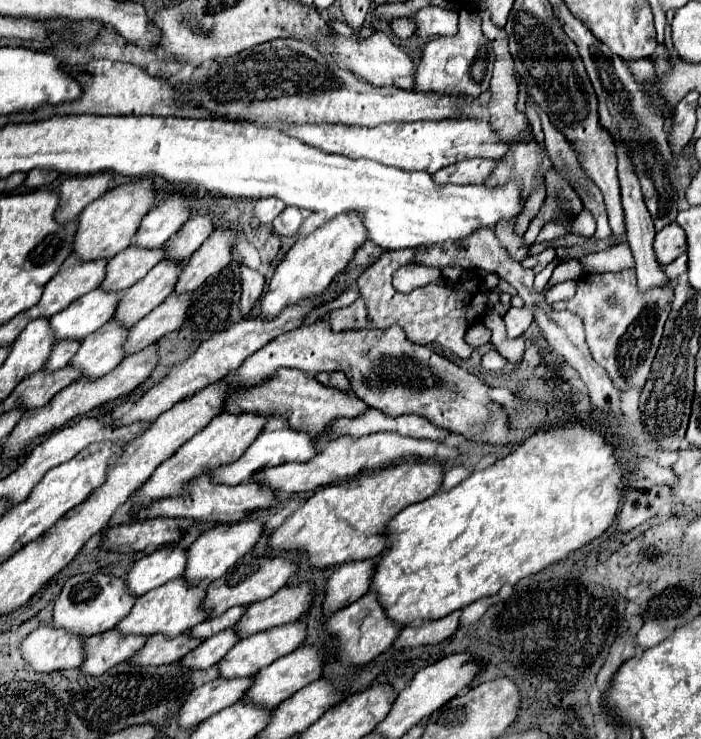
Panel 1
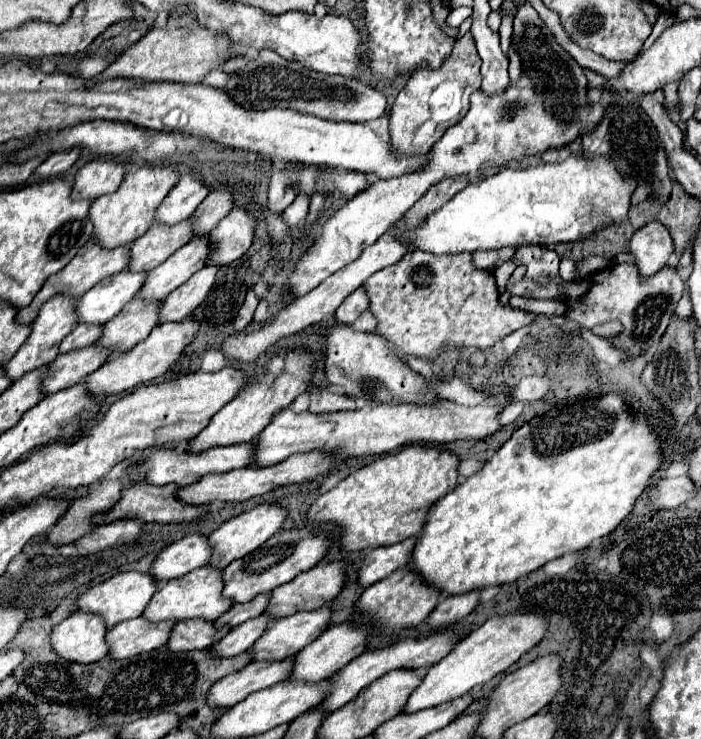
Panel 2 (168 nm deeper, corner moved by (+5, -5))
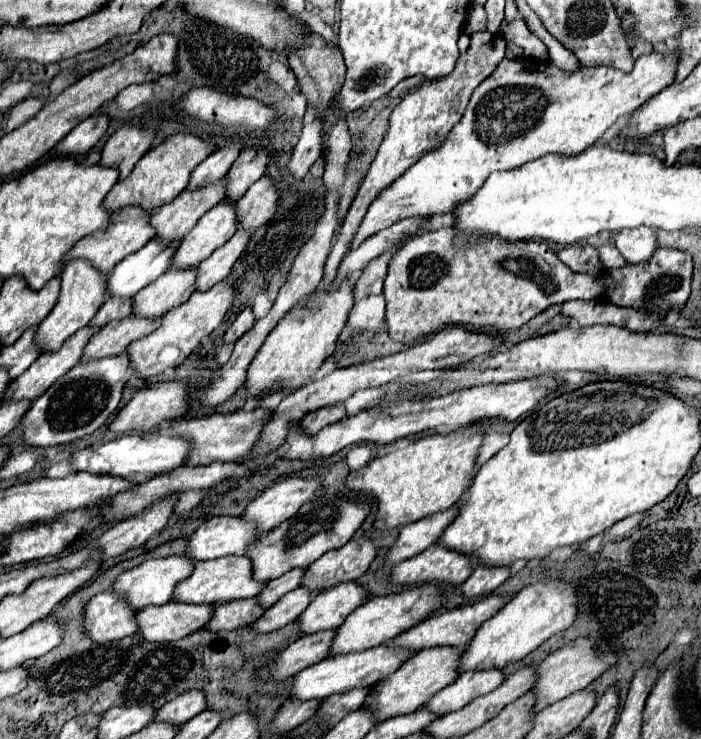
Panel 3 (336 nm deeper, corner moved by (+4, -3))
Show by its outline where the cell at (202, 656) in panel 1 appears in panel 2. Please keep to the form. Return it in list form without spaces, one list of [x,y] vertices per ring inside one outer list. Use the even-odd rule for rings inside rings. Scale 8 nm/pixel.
[[[260,614],[258,618],[252,618],[242,626],[234,628],[226,638],[222,638],[222,642],[214,646],[214,650],[218,650],[218,654],[226,654],[228,658],[234,654],[246,652],[268,630],[272,622],[274,618],[270,614]]]

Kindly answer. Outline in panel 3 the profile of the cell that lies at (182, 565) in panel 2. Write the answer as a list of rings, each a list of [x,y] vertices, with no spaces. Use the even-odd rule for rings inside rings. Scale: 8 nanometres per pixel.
[[[213,516],[191,534],[185,554],[191,560],[215,560],[229,554],[243,556],[251,540],[255,540],[251,524],[231,516]]]

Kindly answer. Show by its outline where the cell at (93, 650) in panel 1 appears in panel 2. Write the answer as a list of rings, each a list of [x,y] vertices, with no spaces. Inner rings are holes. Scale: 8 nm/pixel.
[[[144,616],[118,622],[108,632],[108,644],[110,644],[110,656],[112,658],[130,658],[142,652],[150,652],[156,648],[166,646],[170,632],[174,628],[174,620],[162,620],[162,622],[150,622]]]

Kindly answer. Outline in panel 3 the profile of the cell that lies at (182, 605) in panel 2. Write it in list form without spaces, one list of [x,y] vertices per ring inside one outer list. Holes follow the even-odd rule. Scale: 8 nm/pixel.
[[[225,556],[225,558],[215,558],[207,562],[197,562],[191,576],[175,586],[173,592],[173,602],[185,602],[185,604],[225,604],[231,600],[243,600],[243,598],[255,598],[257,592],[265,584],[255,582],[251,578],[251,562],[245,556]]]

